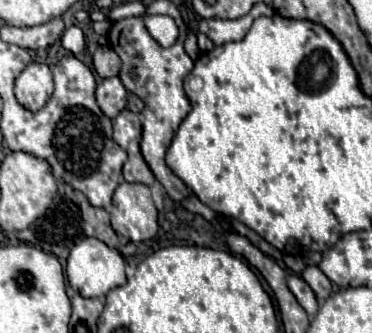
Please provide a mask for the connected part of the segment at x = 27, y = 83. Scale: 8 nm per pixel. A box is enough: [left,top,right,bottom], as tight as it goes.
[16,62,54,110]

